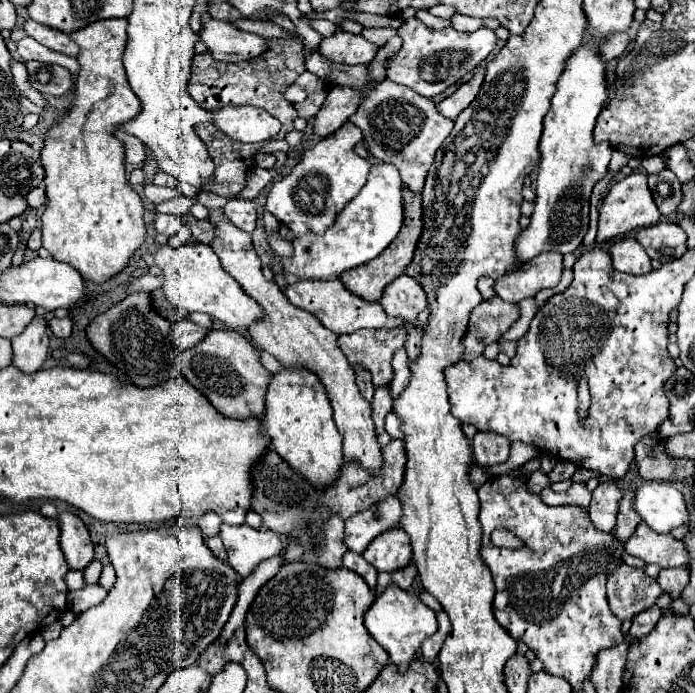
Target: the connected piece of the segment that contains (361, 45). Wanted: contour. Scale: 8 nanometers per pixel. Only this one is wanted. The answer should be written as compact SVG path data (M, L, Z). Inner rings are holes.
M336 31L332 37L322 39L318 45L320 55L326 55L326 59L334 63L346 63L346 65L368 65L378 47L370 41L366 41L362 35L352 35L346 31Z

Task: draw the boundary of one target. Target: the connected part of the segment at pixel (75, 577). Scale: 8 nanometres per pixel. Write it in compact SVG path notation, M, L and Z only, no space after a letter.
M70 569L70 571L68 571L68 575L64 575L64 581L66 581L66 585L68 585L68 589L70 589L70 591L84 587L82 571L74 571L74 569Z

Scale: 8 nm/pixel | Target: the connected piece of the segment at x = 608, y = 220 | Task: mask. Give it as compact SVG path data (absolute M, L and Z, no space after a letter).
M632 173L628 177L624 177L622 181L616 181L610 191L604 197L604 203L600 207L600 215L598 215L598 233L596 233L596 241L604 243L608 239L614 239L618 235L630 233L634 229L642 229L642 227L650 227L656 225L660 219L660 211L652 199L652 193L648 189L646 183L646 175L644 173Z

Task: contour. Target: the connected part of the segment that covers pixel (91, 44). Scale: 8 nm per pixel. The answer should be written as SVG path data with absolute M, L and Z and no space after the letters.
M106 19L102 23L92 23L82 31L70 35L74 43L80 47L78 63L80 75L76 77L76 97L68 115L64 115L50 131L46 131L46 147L40 155L46 177L46 209L40 217L42 221L42 247L52 253L54 259L64 261L82 275L84 281L92 281L96 285L108 283L116 277L134 253L146 241L146 225L144 225L144 207L136 191L128 185L124 173L124 147L118 143L112 131L124 121L130 121L138 113L138 97L130 93L126 83L126 73L122 67L122 47L126 43L126 19Z

